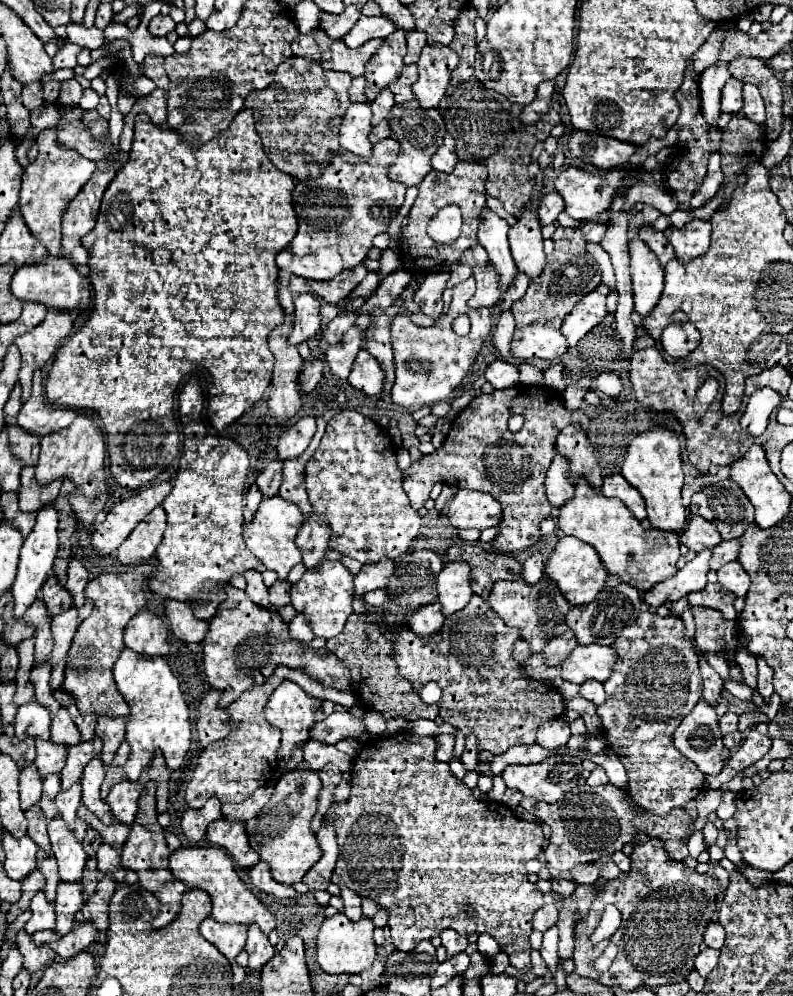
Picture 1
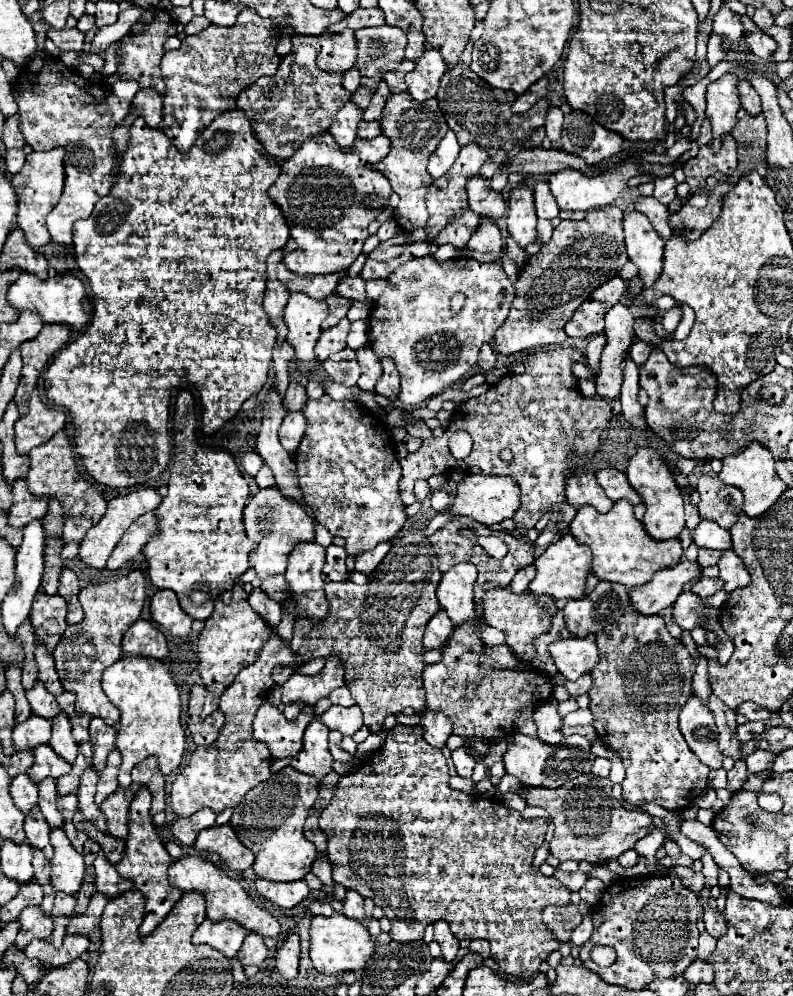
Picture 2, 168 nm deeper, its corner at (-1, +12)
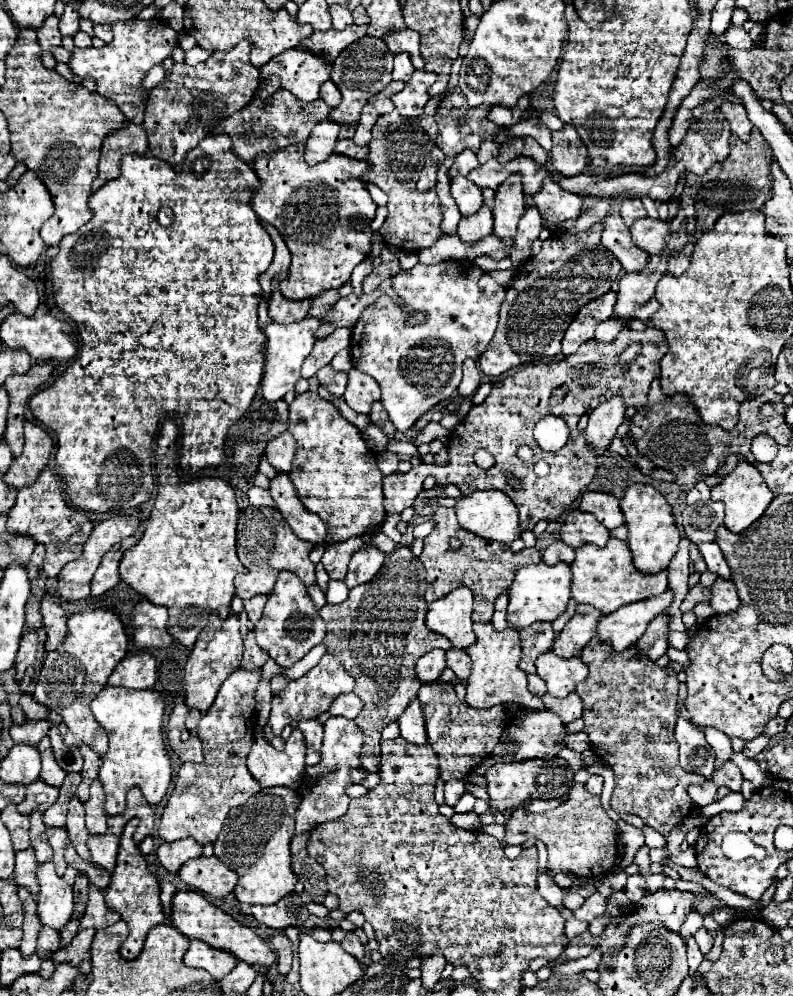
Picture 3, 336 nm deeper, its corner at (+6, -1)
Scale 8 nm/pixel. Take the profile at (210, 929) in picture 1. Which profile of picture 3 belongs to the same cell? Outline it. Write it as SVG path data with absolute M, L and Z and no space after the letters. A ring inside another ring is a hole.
M192 940L190 948L184 954L184 964L194 968L208 970L216 980L220 980L224 974L230 972L230 968L236 966L236 958L228 950L210 948L202 940Z

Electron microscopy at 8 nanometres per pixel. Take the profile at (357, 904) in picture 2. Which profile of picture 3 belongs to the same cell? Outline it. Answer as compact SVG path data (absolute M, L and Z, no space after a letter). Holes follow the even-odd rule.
M348 930L346 932L346 938L342 940L342 948L346 950L346 952L352 952L352 956L356 956L358 960L362 960L364 958L364 946L360 944L360 940L358 940L358 936L354 934L354 930Z

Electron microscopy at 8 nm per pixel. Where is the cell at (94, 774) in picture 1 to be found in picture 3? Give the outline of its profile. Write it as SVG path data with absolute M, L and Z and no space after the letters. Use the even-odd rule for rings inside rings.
M72 796L70 804L68 804L68 820L66 820L66 830L70 836L70 842L74 844L76 852L84 858L90 860L90 852L88 852L88 838L90 832L84 824L84 804L78 800L78 796Z

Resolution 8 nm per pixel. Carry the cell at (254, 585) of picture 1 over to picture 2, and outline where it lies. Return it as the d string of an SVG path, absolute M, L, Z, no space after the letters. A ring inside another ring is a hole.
M255 589L255 591L249 595L249 603L251 603L251 607L259 613L259 617L261 617L267 625L271 625L273 629L277 629L277 625L279 625L279 621L281 621L281 607L279 607L277 601L269 599L263 591Z

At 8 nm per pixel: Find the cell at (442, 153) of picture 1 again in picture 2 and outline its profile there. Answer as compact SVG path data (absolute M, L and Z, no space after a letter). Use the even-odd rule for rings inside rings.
M447 131L447 135L441 139L439 147L435 149L435 153L429 157L427 163L427 171L433 179L439 179L441 175L445 175L445 171L455 163L457 155L459 155L459 143L457 137L453 135L453 131Z

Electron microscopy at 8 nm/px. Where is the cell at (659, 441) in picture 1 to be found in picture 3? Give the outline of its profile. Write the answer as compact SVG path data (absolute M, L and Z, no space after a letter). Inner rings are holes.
M632 484L622 498L622 512L628 524L628 546L634 556L634 564L640 572L660 572L668 568L668 562L676 554L680 532L672 516L672 506L652 484Z

